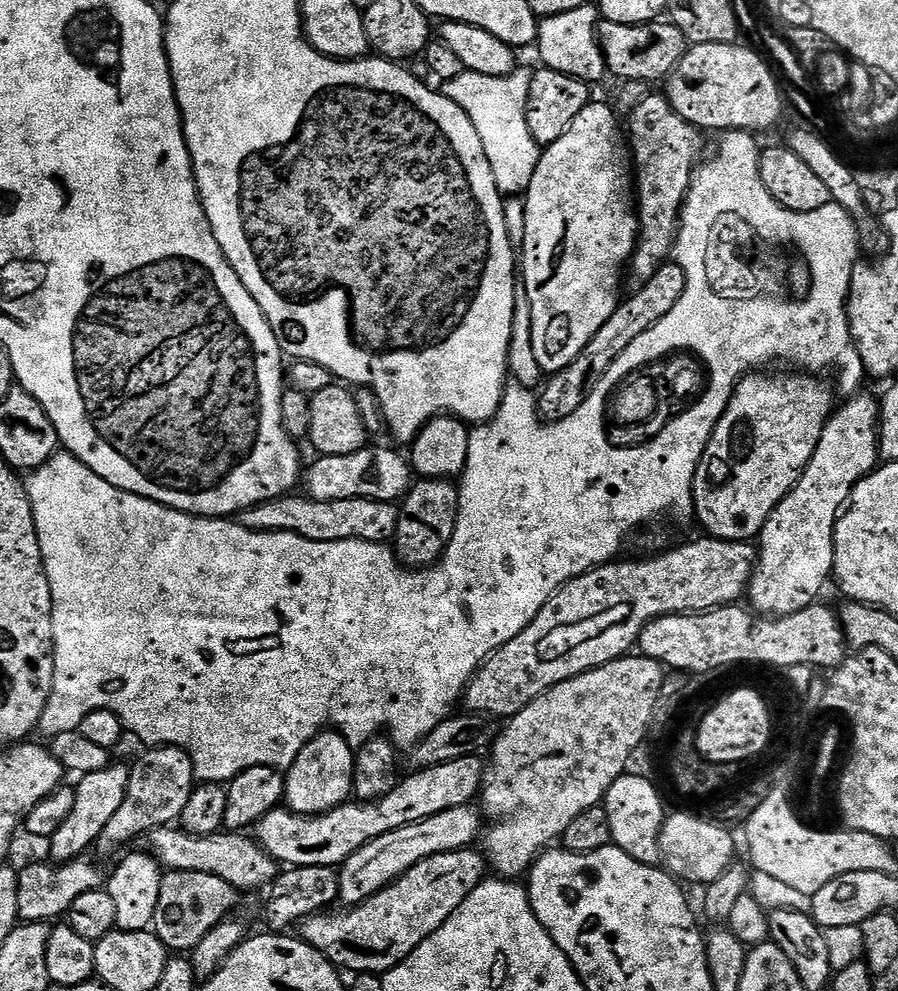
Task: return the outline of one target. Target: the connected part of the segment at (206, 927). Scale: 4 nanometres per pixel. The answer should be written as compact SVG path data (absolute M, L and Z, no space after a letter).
M165 871L162 878L162 890L158 890L158 906L154 910L151 931L156 933L156 937L163 942L164 947L176 954L191 953L194 946L214 926L218 926L227 916L233 915L237 911L236 902L240 899L239 893L230 882L222 882L222 878L214 878L214 874L202 874L201 872L170 872Z

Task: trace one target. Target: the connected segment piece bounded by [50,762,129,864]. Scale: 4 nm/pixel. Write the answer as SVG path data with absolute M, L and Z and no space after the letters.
M116 762L109 763L108 767L98 770L94 774L80 776L74 794L74 807L70 809L70 815L66 822L54 830L50 837L52 844L51 859L57 864L65 864L67 860L78 860L85 855L88 847L95 845L100 839L102 830L106 830L110 818L114 818L118 806L122 806L122 798L126 798L126 786L128 785L129 769L123 768Z

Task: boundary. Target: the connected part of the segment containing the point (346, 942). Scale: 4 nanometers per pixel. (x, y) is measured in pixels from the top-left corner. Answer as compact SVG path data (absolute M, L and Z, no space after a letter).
M475 847L459 848L453 852L439 852L430 858L422 858L422 862L410 866L410 870L403 872L393 884L387 884L381 892L366 898L362 903L351 905L341 916L328 916L332 914L327 911L317 912L315 916L307 916L299 925L298 936L345 973L348 971L352 972L351 974L361 972L383 974L402 963L423 940L430 938L430 934L434 934L434 930L442 927L446 918L454 914L454 910L484 879L486 879L486 860Z

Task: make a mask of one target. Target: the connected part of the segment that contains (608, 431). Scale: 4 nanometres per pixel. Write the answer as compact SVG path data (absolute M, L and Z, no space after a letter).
M660 352L660 356L652 356L652 360L628 368L628 372L604 392L604 404L600 404L600 436L604 436L604 444L608 444L612 452L628 452L628 444L648 440L648 436L644 436L648 420L656 420L656 416L668 408L668 392L676 388L676 384L672 384L672 380L676 380L672 372L676 372L676 368L672 368L672 356Z

